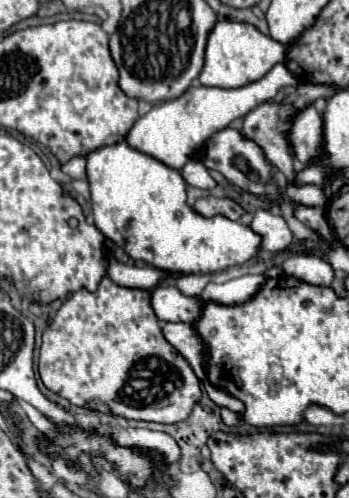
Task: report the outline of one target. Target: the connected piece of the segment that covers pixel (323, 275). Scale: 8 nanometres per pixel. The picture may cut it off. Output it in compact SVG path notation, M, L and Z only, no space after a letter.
M293 255L289 257L281 269L299 279L299 281L305 281L305 283L311 283L311 285L331 285L333 281L333 269L331 265L317 257L317 255Z

